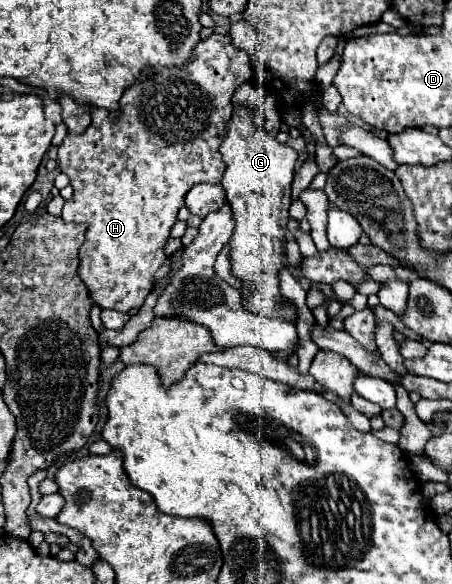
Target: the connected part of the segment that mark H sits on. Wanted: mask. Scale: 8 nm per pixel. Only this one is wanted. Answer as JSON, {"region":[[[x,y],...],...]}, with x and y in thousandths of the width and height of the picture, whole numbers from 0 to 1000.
{"region":[[[469,58],[460,68],[442,68],[434,86],[429,86],[429,99],[403,116],[363,116],[354,123],[345,123],[341,130],[332,130],[327,137],[319,140],[301,140],[288,147],[288,154],[274,158],[270,171],[265,171],[265,199],[261,205],[248,205],[243,202],[243,192],[230,188],[230,185],[204,185],[204,212],[190,219],[186,229],[150,229],[137,243],[137,250],[128,253],[128,284],[133,291],[155,305],[155,315],[164,322],[164,332],[155,342],[146,342],[142,356],[137,356],[137,373],[146,380],[186,380],[195,387],[190,394],[190,414],[181,418],[177,425],[177,473],[186,479],[186,486],[195,490],[199,497],[199,507],[208,514],[212,524],[221,524],[226,531],[261,531],[261,534],[288,534],[292,527],[310,527],[323,514],[323,507],[332,503],[332,497],[341,493],[336,479],[341,479],[341,466],[354,459],[354,452],[367,445],[367,435],[363,435],[363,418],[376,404],[376,390],[385,387],[389,380],[389,366],[398,360],[398,353],[407,353],[407,336],[412,329],[438,315],[438,312],[460,312],[460,315],[487,315],[491,312],[491,301],[496,301],[496,291],[500,291],[500,281],[482,260],[491,240],[496,240],[496,229],[500,229],[500,216],[504,216],[504,205],[513,199],[513,161],[522,151],[531,151],[540,140],[558,137],[558,113],[553,113],[553,99],[540,86],[522,82],[509,68],[509,62],[491,62],[491,58]]]}

